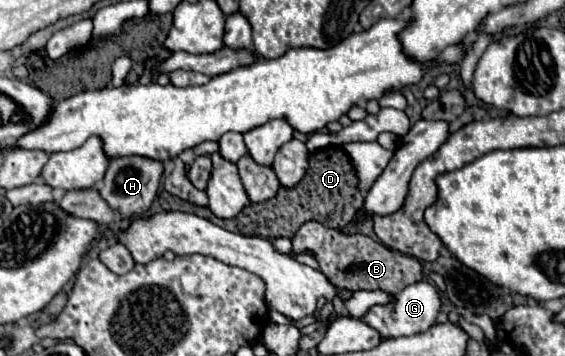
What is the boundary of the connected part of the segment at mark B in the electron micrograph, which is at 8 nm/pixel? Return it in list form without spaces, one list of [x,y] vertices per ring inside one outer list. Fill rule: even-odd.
[[[305,222],[295,238],[293,238],[293,250],[295,252],[305,252],[311,250],[315,260],[319,262],[321,274],[335,286],[339,288],[349,288],[349,290],[383,290],[389,294],[395,294],[403,290],[409,284],[415,284],[421,280],[421,264],[415,258],[409,258],[399,252],[387,250],[381,242],[375,242],[369,236],[363,234],[343,234],[341,230],[327,228],[319,222]],[[349,244],[357,244],[357,252],[349,254]]]

